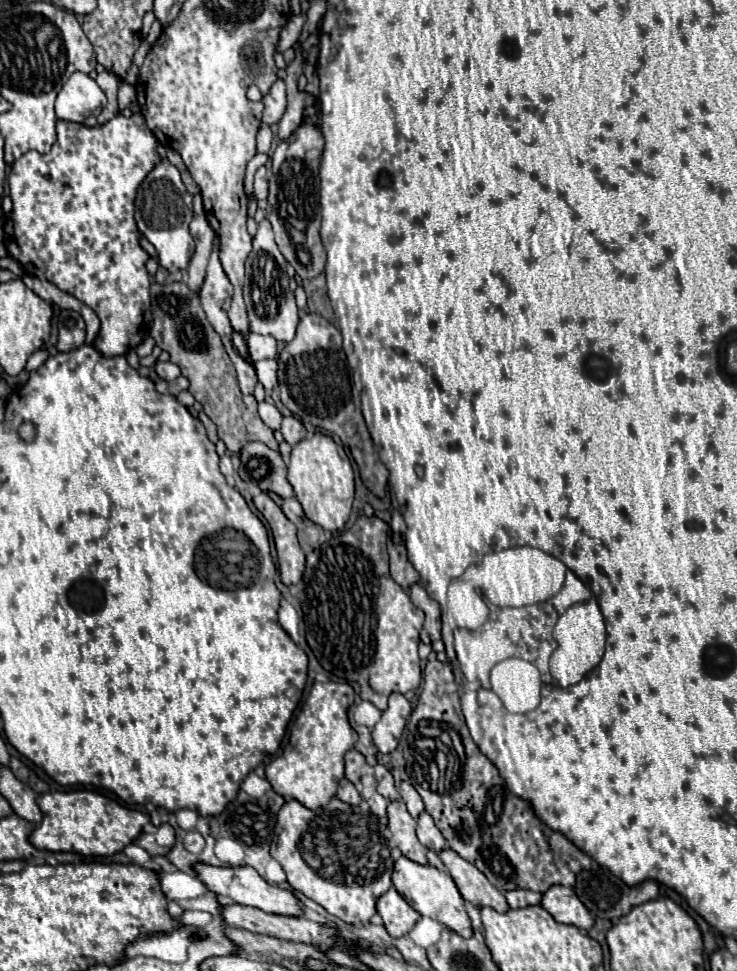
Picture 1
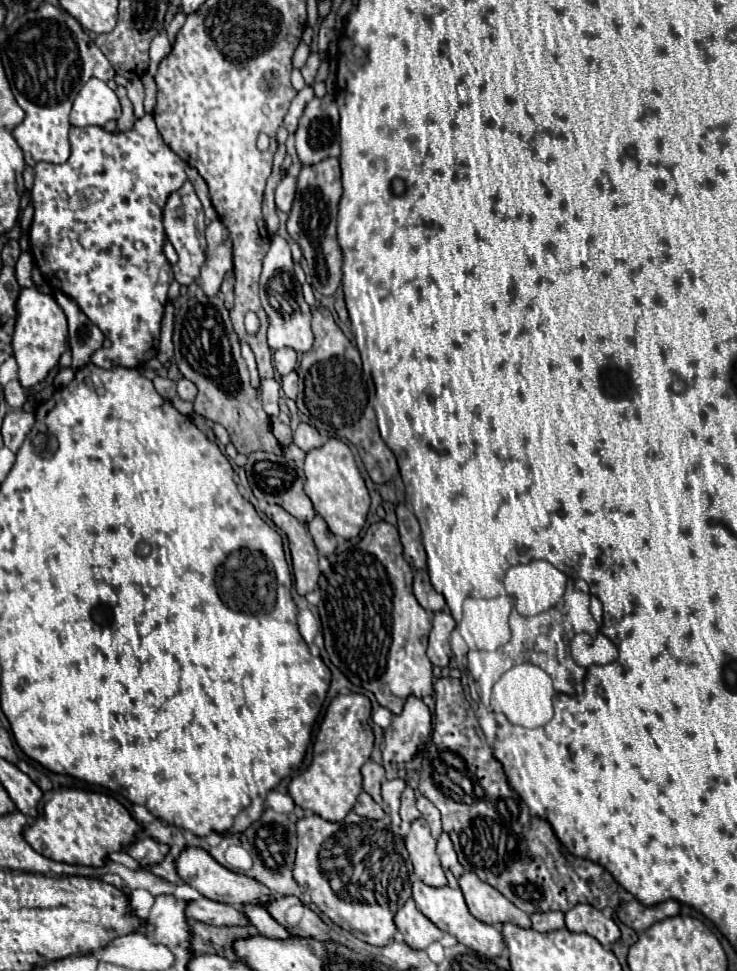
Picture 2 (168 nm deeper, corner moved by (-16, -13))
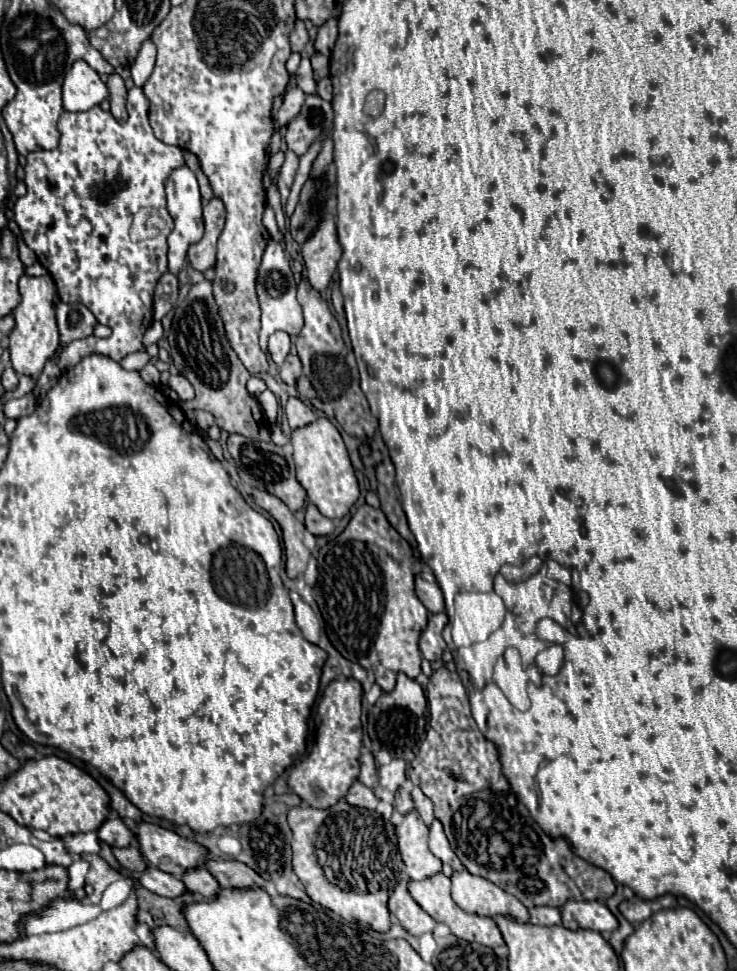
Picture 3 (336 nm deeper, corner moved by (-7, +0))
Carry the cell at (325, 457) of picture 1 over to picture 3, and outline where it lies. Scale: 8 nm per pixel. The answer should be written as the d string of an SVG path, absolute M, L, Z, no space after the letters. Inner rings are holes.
M317 418L317 422L311 422L307 428L293 430L291 444L297 466L297 480L307 490L309 500L323 516L331 520L343 518L359 498L359 484L339 430L327 418Z

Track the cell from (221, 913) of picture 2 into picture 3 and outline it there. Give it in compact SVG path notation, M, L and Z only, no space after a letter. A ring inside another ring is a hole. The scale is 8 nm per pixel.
M149 866L143 876L139 878L139 884L159 896L165 896L165 898L177 898L181 894L193 894L179 878L167 874L167 872L161 872L153 866Z

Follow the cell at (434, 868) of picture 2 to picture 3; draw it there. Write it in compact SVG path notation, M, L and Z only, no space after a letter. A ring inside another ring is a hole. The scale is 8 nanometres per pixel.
M417 810L401 814L403 820L395 827L397 848L413 880L423 880L441 872L441 860L431 854L428 846L429 827L423 824Z

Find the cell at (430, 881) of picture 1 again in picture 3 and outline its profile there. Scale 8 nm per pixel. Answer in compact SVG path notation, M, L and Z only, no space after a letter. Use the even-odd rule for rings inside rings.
M443 872L431 876L431 878L419 880L419 882L417 882L417 880L409 880L409 882L407 882L411 898L413 898L431 918L435 918L437 922L447 924L455 936L459 936L459 938L463 938L463 940L467 940L467 942L479 942L479 944L489 946L489 948L501 946L501 944L503 944L503 938L499 936L499 928L497 928L497 924L493 922L493 918L477 916L477 914L469 914L469 912L461 910L461 908L453 902L453 898L451 898L449 884L451 884L451 880L449 880Z

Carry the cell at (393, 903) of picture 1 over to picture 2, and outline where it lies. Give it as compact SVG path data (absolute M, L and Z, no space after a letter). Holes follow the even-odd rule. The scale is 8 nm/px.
M408 899L404 903L404 907L398 909L394 923L396 923L398 931L404 935L404 941L412 949L426 949L430 943L440 941L444 935L428 917L424 917L418 911L414 899Z

